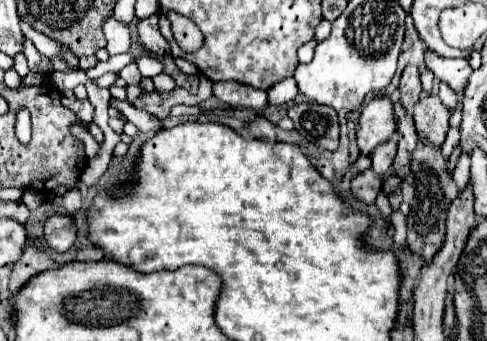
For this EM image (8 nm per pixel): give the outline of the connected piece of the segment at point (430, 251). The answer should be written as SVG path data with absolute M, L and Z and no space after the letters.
M418 138L418 146L412 154L410 176L406 176L416 188L412 210L408 214L408 246L410 250L418 252L424 260L432 260L432 256L442 246L446 232L446 210L448 210L446 199L452 201L459 193L456 183L448 173L447 164L448 158L442 154L440 146L432 146L422 138Z

